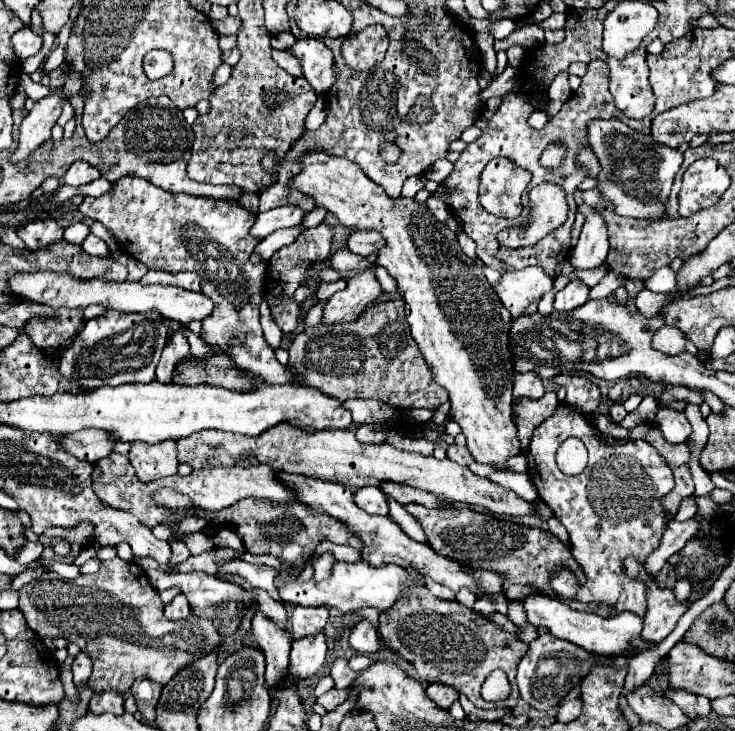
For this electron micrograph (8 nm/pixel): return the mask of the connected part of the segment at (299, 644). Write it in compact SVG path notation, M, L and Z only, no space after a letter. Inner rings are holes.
M315 633L295 639L291 645L291 679L299 681L317 673L327 655L327 635Z

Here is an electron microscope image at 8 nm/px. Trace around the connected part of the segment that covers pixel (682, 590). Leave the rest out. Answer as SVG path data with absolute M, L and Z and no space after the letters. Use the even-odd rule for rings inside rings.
M687 577L677 581L674 586L675 595L678 601L687 600L690 597L692 590L690 580Z

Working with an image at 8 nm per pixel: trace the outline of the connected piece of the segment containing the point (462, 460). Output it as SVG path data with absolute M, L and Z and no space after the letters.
M449 445L447 457L457 461L459 465L471 465L473 463L473 455L469 453L469 449L467 447L459 447L459 445Z

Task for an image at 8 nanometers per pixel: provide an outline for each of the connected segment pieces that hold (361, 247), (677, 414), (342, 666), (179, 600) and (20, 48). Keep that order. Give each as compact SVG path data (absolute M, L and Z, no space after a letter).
M353 231L347 239L347 247L357 255L371 255L385 247L385 239L377 231Z
M661 407L653 425L663 431L663 437L669 443L685 443L691 435L691 423L687 421L685 413L671 407Z
M337 659L331 667L331 677L333 677L337 689L345 689L351 685L351 681L357 677L357 673L347 665L345 659Z
M181 593L169 605L165 605L165 617L171 621L185 619L185 617L189 617L189 613L191 613L191 605L189 605L187 597Z
M25 25L25 27L19 29L17 33L13 33L11 43L13 43L13 51L15 51L15 55L17 55L21 61L25 61L27 57L35 55L35 53L41 49L43 39L41 39L37 33L33 33L33 31Z

